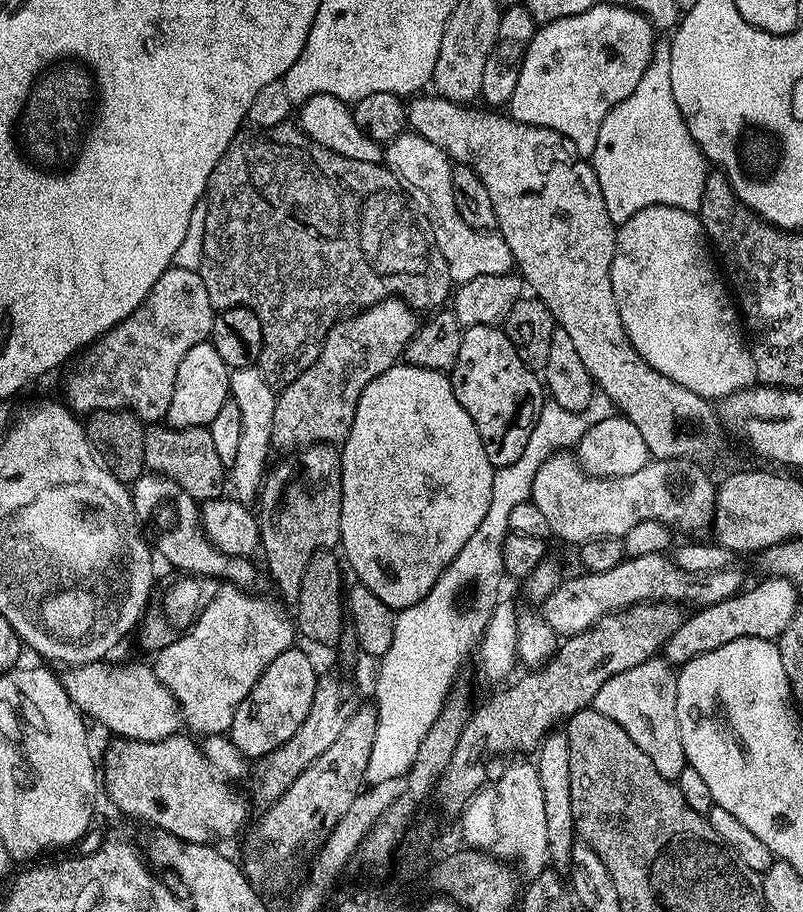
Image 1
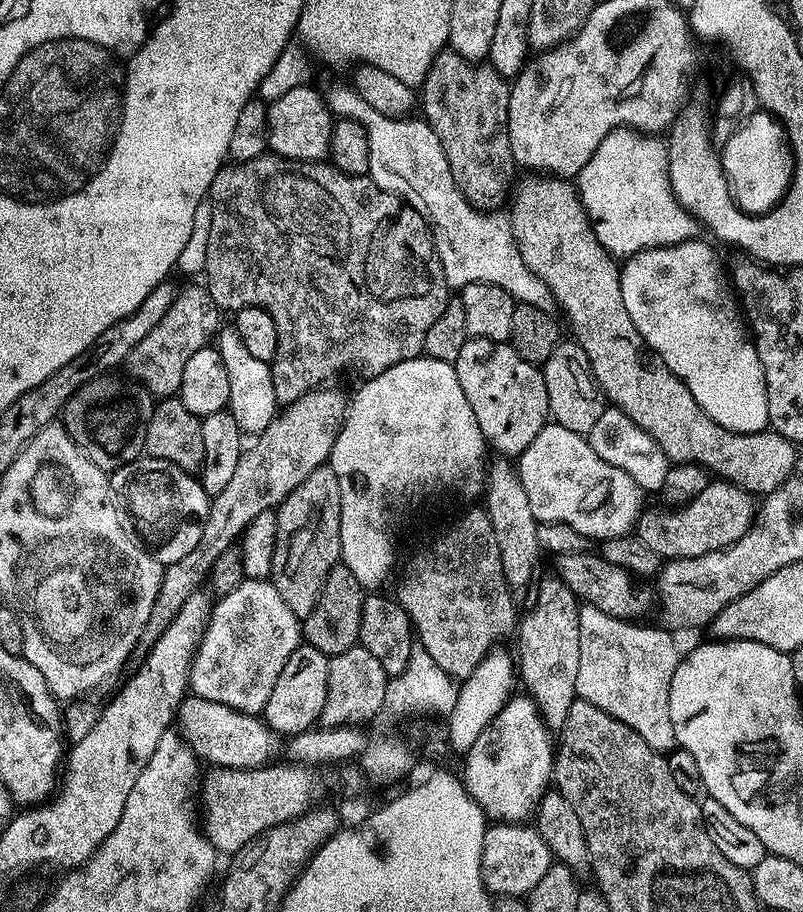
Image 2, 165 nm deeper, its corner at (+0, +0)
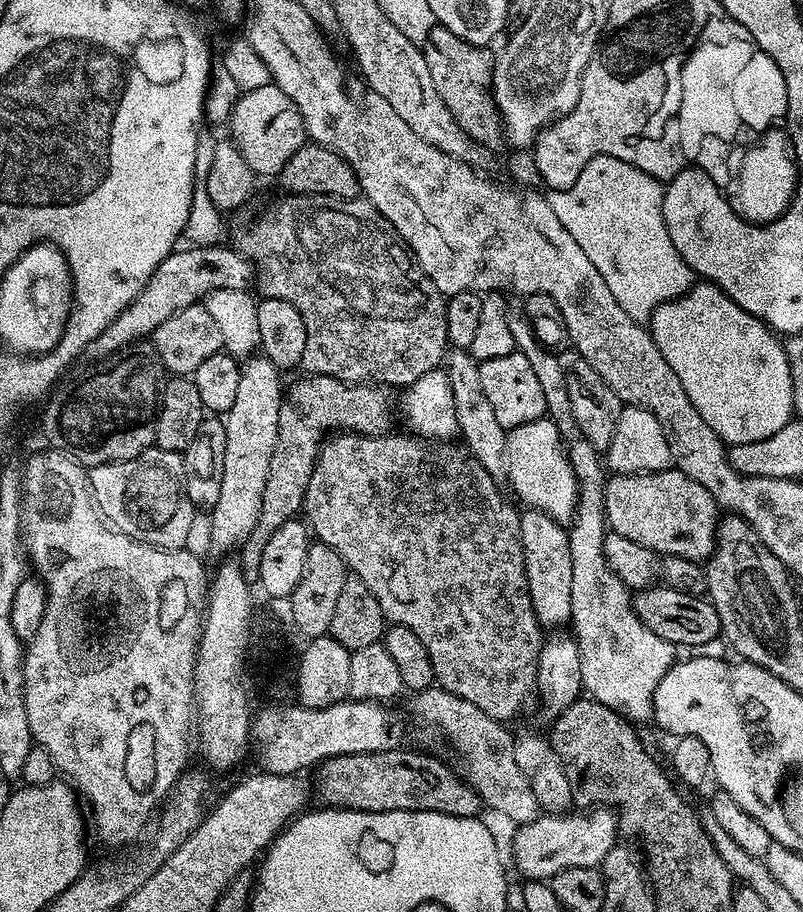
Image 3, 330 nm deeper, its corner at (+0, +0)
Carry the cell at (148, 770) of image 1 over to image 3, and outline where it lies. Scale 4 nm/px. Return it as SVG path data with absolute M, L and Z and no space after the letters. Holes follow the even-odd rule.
M395 748L390 751L378 751L378 752L367 752L366 754L350 754L349 756L335 756L329 760L324 761L323 764L319 765L318 773L320 772L320 781L314 784L314 792L321 796L323 803L329 808L349 808L355 812L393 812L394 810L406 810L411 812L434 812L434 813L446 813L451 816L458 817L477 817L482 810L483 802L479 795L469 784L464 781L459 775L458 777L454 774L453 770L446 766L442 761L416 752L414 750L402 750L403 748Z

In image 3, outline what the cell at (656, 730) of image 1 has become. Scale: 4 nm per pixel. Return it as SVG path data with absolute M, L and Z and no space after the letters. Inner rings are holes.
M520 314L509 315L510 334L514 334L514 342L518 351L526 354L530 361L530 367L534 375L538 377L538 383L542 386L542 395L546 398L548 407L547 415L558 426L561 437L566 441L568 461L576 475L578 494L576 495L576 513L572 516L568 528L568 541L570 542L570 562L574 562L574 575L570 581L570 602L572 603L571 627L574 629L576 645L580 651L582 660L582 688L591 699L605 704L607 708L615 708L621 716L629 721L653 719L652 707L654 706L654 694L658 690L658 682L670 671L678 656L676 645L654 634L639 620L638 614L633 608L633 597L630 590L620 581L614 570L606 562L604 553L604 533L606 521L604 518L604 486L606 483L606 468L602 463L601 453L596 451L586 438L581 436L578 426L574 422L574 414L570 410L570 396L566 394L566 380L564 378L565 365L560 364L560 356L549 352L541 346L532 333L532 325Z

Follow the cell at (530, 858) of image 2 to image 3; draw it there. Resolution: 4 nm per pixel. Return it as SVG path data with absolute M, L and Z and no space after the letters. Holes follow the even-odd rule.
M596 806L593 812L573 814L541 814L536 821L519 825L513 842L513 862L515 871L521 872L521 877L529 880L551 881L554 874L571 868L600 868L606 854L618 842L618 816L611 808Z

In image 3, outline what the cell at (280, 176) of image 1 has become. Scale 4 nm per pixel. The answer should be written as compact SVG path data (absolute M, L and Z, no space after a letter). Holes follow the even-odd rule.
M284 194L281 200L276 200L253 224L248 224L245 228L240 228L236 232L236 241L234 241L236 251L241 252L246 259L251 260L254 265L254 284L260 287L259 295L261 297L269 296L270 298L278 298L282 302L290 302L290 306L294 306L294 310L298 310L298 314L302 314L302 322L306 324L306 348L302 350L302 358L300 359L300 368L305 373L313 376L329 376L330 378L338 378L345 380L348 384L375 384L377 386L393 386L392 384L401 384L407 386L413 384L418 378L422 378L422 374L427 372L435 372L445 363L446 353L449 351L450 345L448 335L446 334L446 298L438 290L438 286L434 286L434 282L430 282L430 278L420 269L416 263L409 247L400 239L400 235L394 230L394 226L387 218L372 205L372 201L367 198L357 198L355 200L337 200L335 196L317 196L315 194Z

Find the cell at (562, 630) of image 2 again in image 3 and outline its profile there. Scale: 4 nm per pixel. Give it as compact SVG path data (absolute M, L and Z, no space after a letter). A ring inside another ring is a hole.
M537 508L520 512L520 541L524 555L524 573L534 614L545 629L560 630L571 621L570 581L574 575L574 562L570 562L568 528Z

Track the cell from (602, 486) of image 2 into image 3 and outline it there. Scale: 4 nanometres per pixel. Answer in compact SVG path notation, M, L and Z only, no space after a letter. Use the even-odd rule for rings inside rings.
M541 418L511 429L505 442L504 467L521 505L537 508L561 522L571 521L576 513L576 475L568 461L565 441L552 419Z

